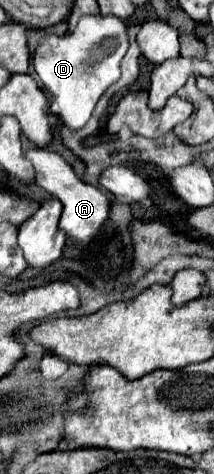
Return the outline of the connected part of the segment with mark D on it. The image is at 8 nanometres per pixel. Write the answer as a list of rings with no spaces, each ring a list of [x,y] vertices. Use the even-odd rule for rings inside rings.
[[[84,16],[74,32],[64,36],[48,34],[34,52],[34,70],[50,94],[50,112],[72,130],[80,130],[92,116],[98,98],[120,78],[120,60],[128,50],[124,20],[116,16]]]

